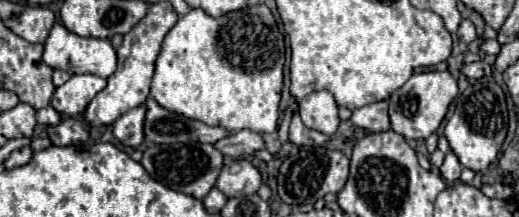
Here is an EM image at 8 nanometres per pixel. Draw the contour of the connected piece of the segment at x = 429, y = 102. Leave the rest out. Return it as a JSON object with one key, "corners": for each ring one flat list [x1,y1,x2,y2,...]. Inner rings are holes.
{"corners":[[430,70,422,74,414,74,402,88,398,88,390,96,390,124,392,130,402,134,406,140,426,140,430,134,434,134,446,112,450,102,458,94,458,82,448,70]]}

